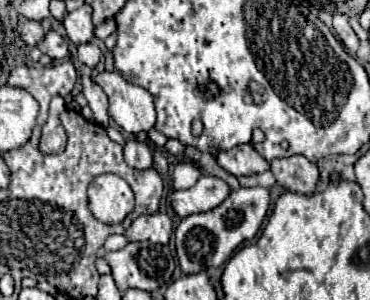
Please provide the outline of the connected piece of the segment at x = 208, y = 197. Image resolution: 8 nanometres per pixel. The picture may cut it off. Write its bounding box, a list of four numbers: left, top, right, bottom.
[170,176,230,218]

